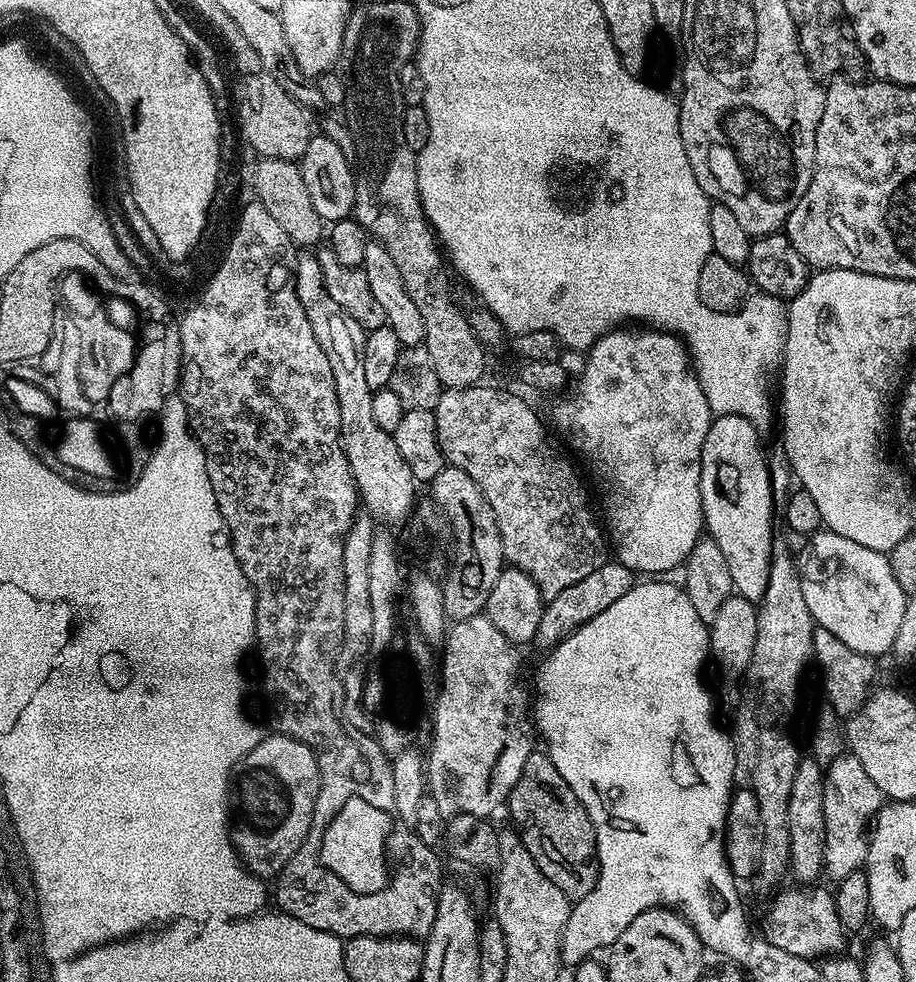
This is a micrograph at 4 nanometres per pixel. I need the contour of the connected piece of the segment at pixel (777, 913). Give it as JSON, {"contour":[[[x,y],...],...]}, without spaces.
{"contour":[[[800,886],[791,887],[785,892],[775,893],[777,896],[773,898],[772,905],[764,916],[764,939],[771,940],[774,946],[778,946],[778,950],[787,950],[789,954],[798,954],[807,960],[817,958],[816,956],[827,958],[843,953],[846,933],[836,913],[835,895],[820,888],[821,886],[811,890]]]}

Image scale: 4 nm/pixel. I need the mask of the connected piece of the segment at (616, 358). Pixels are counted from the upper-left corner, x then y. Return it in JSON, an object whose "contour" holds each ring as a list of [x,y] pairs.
{"contour":[[[621,326],[612,329],[604,336],[599,336],[592,347],[587,349],[588,361],[584,364],[584,373],[576,384],[576,393],[569,400],[564,400],[556,408],[556,420],[562,431],[568,435],[572,448],[581,452],[600,472],[608,472],[604,476],[604,516],[606,532],[611,537],[610,544],[616,547],[615,559],[637,574],[654,574],[658,570],[670,570],[670,566],[678,566],[687,560],[690,550],[702,539],[705,531],[704,511],[700,497],[700,475],[702,474],[702,446],[706,442],[706,434],[712,425],[714,414],[706,402],[706,394],[702,394],[702,386],[698,382],[695,371],[690,367],[688,349],[679,336],[671,332],[661,332],[659,328],[647,326]]]}

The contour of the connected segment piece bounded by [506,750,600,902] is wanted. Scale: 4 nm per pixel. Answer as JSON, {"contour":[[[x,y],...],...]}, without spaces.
{"contour":[[[533,750],[530,758],[526,758],[526,766],[522,770],[522,778],[514,786],[512,793],[508,795],[506,809],[512,815],[512,820],[517,829],[522,830],[526,850],[530,850],[530,858],[538,862],[538,870],[562,890],[562,894],[568,896],[569,901],[581,900],[590,890],[594,890],[596,879],[600,873],[600,864],[596,860],[596,835],[594,826],[574,790],[566,786],[566,778],[558,774],[558,766],[554,766],[552,759],[548,757],[547,751]]]}

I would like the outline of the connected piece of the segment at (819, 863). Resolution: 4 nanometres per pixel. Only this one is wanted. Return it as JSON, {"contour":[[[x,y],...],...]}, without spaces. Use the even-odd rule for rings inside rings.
{"contour":[[[801,759],[798,770],[794,774],[794,782],[790,782],[790,802],[788,803],[788,821],[790,822],[790,876],[797,885],[812,886],[817,883],[816,880],[824,872],[824,847],[826,846],[826,814],[824,813],[824,774],[825,769],[814,759]]]}

